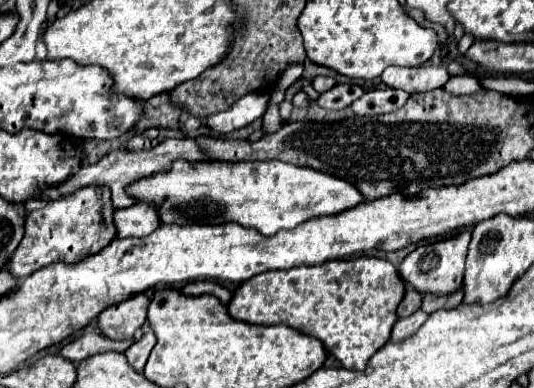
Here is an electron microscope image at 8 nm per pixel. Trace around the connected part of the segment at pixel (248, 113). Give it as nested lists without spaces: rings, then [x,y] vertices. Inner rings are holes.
[[[248,93],[240,97],[228,111],[208,115],[206,125],[216,133],[230,133],[240,127],[246,127],[264,115],[268,99],[270,97],[266,93]]]

